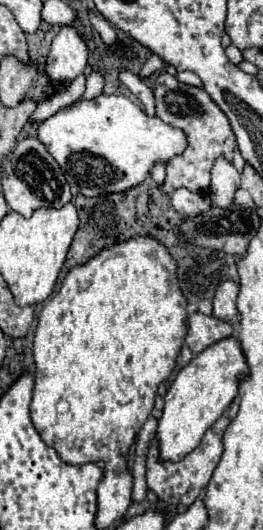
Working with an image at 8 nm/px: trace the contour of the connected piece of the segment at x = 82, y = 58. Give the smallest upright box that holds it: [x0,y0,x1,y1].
[46,26,88,82]

